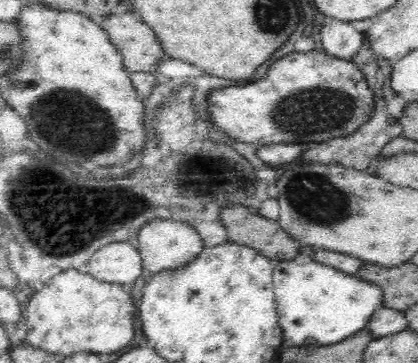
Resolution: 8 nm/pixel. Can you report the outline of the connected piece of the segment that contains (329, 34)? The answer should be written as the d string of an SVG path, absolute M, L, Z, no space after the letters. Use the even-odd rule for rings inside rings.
M331 19L329 22L331 24L325 24L319 32L320 50L342 59L353 60L366 41L365 33L357 31L351 21Z

